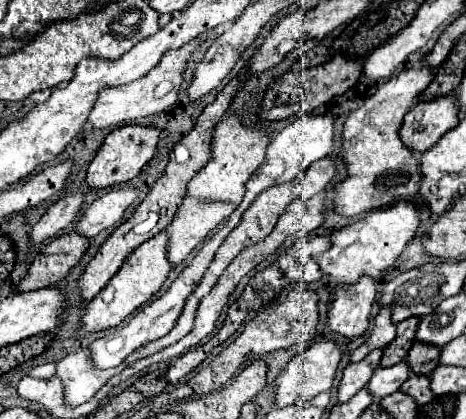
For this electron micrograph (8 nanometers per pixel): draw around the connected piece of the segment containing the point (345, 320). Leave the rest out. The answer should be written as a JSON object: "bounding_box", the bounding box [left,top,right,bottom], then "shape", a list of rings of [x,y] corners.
{"bounding_box":[328,276,376,340],"shape":[[[364,276],[358,280],[358,284],[354,286],[346,286],[342,290],[334,290],[332,294],[332,308],[328,310],[328,328],[348,340],[356,338],[356,336],[362,336],[368,328],[368,318],[370,318],[370,308],[376,300],[376,286],[374,286],[374,280]]]}

